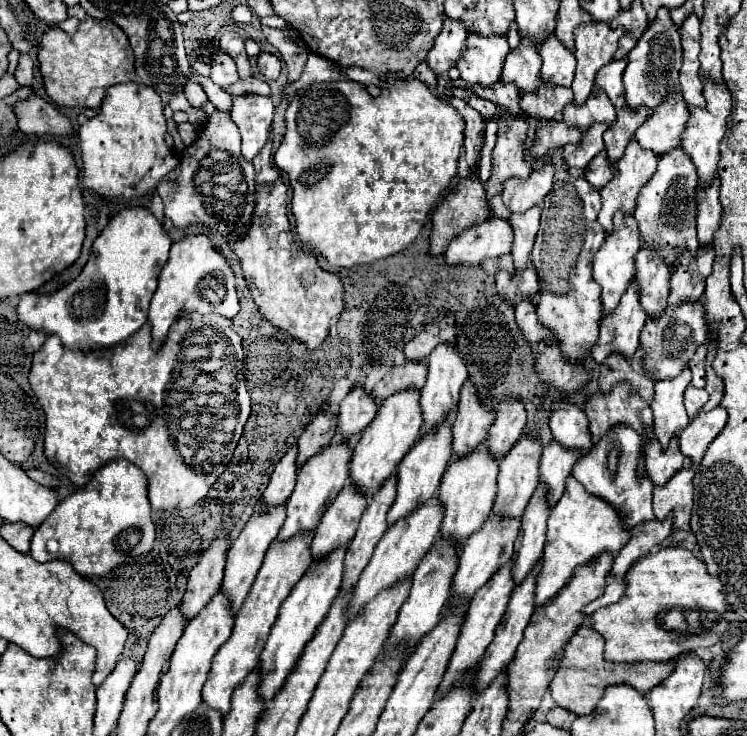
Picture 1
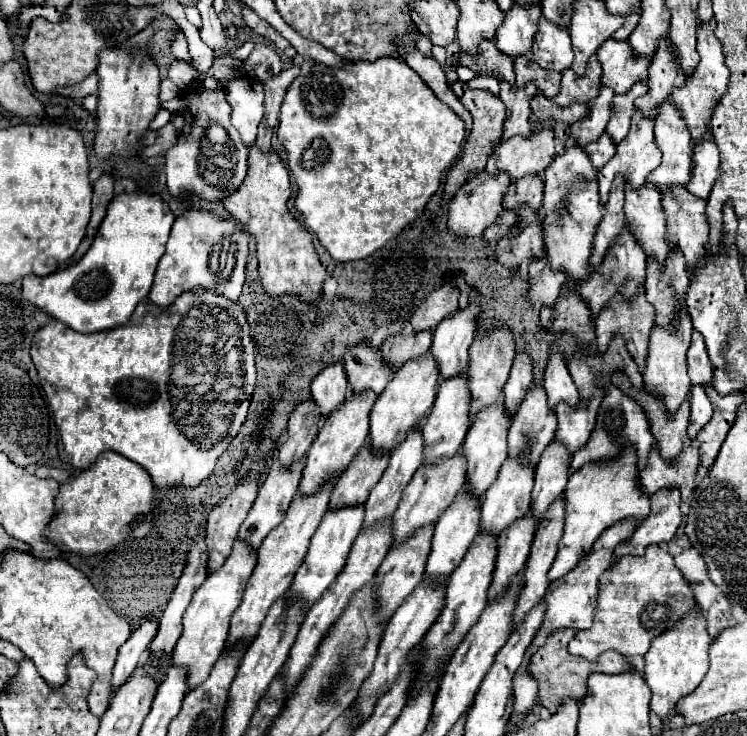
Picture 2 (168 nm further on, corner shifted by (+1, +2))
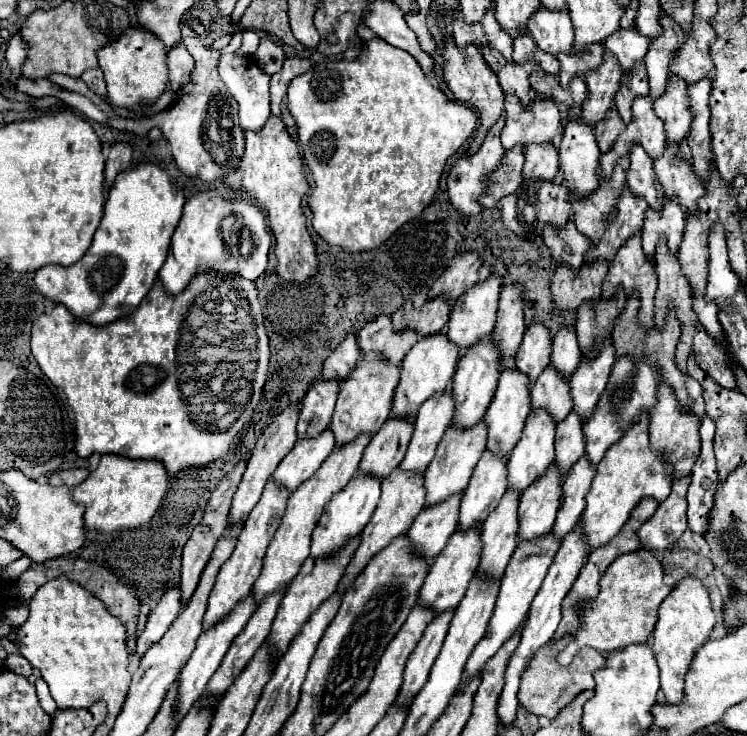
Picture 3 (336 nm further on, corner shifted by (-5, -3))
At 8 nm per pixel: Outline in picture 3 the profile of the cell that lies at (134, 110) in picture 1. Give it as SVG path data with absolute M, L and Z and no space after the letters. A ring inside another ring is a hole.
M127 28L115 42L97 52L99 66L107 82L107 98L113 106L131 110L151 108L167 84L167 64L163 60L163 52L163 42L145 28ZM139 102L145 102L145 106L139 106Z

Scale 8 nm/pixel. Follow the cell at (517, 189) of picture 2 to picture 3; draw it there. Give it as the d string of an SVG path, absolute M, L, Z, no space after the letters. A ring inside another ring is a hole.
M541 142L541 144L527 146L523 178L537 176L537 178L553 180L557 172L559 172L559 152L553 146L553 142Z

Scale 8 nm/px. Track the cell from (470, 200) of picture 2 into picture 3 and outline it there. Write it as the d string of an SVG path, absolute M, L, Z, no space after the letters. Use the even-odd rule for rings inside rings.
M505 114L491 126L491 130L487 132L483 144L479 146L479 150L473 154L473 156L461 156L449 170L449 176L447 176L447 188L449 188L449 200L453 204L453 208L457 208L461 214L479 214L483 212L483 206L479 204L479 196L485 192L485 178L497 168L499 160L503 158L505 154L505 148L501 146L501 140L499 140L499 134L501 134L501 128L505 126Z

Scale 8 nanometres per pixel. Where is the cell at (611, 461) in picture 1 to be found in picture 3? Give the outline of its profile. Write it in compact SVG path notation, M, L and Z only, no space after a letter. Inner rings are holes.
M621 356L611 370L607 388L591 412L591 418L583 424L583 434L587 442L587 456L593 466L601 462L611 444L615 444L637 420L641 410L649 410L655 404L655 370L647 362L633 362L631 356Z

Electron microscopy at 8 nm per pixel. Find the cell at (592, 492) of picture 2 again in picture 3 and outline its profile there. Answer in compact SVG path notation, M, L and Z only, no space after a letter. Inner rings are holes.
M643 410L639 422L607 450L607 456L597 466L597 476L593 478L591 492L587 494L587 508L583 512L583 530L589 546L597 548L607 544L623 528L631 508L635 508L641 498L651 496L663 502L671 492L671 474L673 466L649 446L649 416Z

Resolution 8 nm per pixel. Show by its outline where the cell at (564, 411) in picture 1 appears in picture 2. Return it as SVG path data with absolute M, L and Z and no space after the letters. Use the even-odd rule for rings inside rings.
M553 353L549 357L549 367L545 371L543 387L547 391L547 405L551 411L555 411L555 407L559 403L565 403L569 407L579 405L577 387L567 371L567 363L563 361L563 357L559 353Z

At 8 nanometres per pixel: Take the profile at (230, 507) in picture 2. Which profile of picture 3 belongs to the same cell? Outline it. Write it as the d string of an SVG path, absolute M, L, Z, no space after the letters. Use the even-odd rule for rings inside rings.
M301 402L297 404L291 404L289 408L285 408L279 416L273 418L273 422L263 430L263 434L257 438L255 442L255 448L253 448L253 454L249 458L249 464L247 464L247 470L243 474L243 480L233 496L233 504L231 504L231 512L229 512L229 524L235 524L235 522L241 522L249 516L249 512L253 510L253 506L259 502L259 496L267 484L267 480L271 478L271 474L275 472L275 468L279 466L279 462L291 452L295 440L297 440L297 420L299 420L299 410L301 410Z

